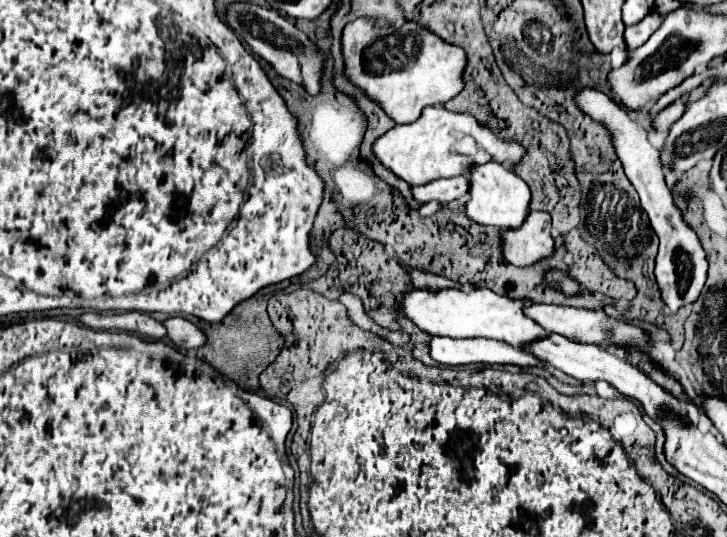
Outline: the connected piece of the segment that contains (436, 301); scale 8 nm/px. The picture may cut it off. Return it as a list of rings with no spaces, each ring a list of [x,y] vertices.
[[[488,288],[480,290],[442,290],[442,292],[428,292],[428,290],[412,290],[402,296],[400,310],[422,330],[432,336],[450,336],[450,338],[492,338],[512,344],[514,348],[528,346],[536,340],[548,338],[548,332],[534,322],[530,316],[524,314],[532,300],[528,298],[508,298],[500,296]]]

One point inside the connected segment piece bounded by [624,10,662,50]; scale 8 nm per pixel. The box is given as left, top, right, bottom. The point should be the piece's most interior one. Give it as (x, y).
(636, 35)

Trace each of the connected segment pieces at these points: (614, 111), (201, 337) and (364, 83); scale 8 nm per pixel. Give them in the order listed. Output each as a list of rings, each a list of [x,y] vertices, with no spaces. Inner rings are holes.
[[[594,88],[582,90],[578,94],[578,106],[586,114],[594,116],[594,120],[602,120],[602,124],[606,124],[610,128],[610,132],[614,132],[614,146],[616,146],[618,158],[622,160],[624,172],[626,172],[628,180],[634,184],[634,188],[638,190],[642,208],[648,212],[654,232],[658,232],[660,252],[656,256],[656,280],[658,280],[664,304],[668,306],[668,310],[672,314],[676,314],[682,306],[698,300],[698,296],[704,288],[704,282],[706,282],[708,262],[706,262],[706,252],[700,246],[700,240],[690,230],[690,226],[682,220],[680,210],[672,202],[670,190],[664,182],[660,152],[648,142],[646,130],[642,126],[638,126],[624,110],[618,108],[618,104],[614,104],[614,100],[610,100],[600,90],[594,90]]]
[[[168,318],[166,320],[166,328],[168,328],[168,338],[178,346],[178,348],[200,348],[206,344],[206,334],[202,332],[202,328],[198,328],[196,324],[192,324],[186,318]]]
[[[358,18],[344,28],[342,46],[346,56],[346,76],[368,92],[372,100],[376,100],[388,116],[392,116],[398,124],[410,124],[420,118],[422,110],[436,104],[446,104],[464,88],[464,68],[468,64],[468,56],[460,46],[454,46],[432,30],[420,26],[416,20],[404,22],[402,26],[380,26],[374,18]]]

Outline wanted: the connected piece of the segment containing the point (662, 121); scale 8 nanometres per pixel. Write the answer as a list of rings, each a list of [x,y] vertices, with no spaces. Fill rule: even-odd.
[[[682,96],[682,98],[674,100],[668,108],[664,108],[664,110],[656,116],[654,126],[656,126],[658,132],[666,132],[666,128],[670,128],[670,124],[674,124],[674,122],[686,112],[686,100],[688,100],[688,96]]]

